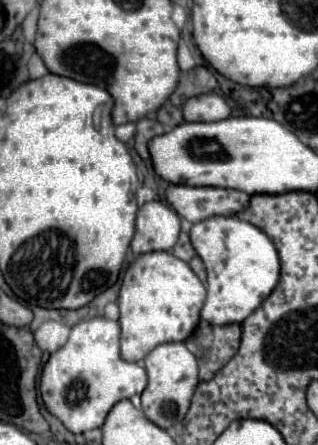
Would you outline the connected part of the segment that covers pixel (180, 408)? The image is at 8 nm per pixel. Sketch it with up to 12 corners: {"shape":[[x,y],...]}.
{"shape":[[184,343],[146,357],[144,415],[162,429],[180,423],[198,385]]}

